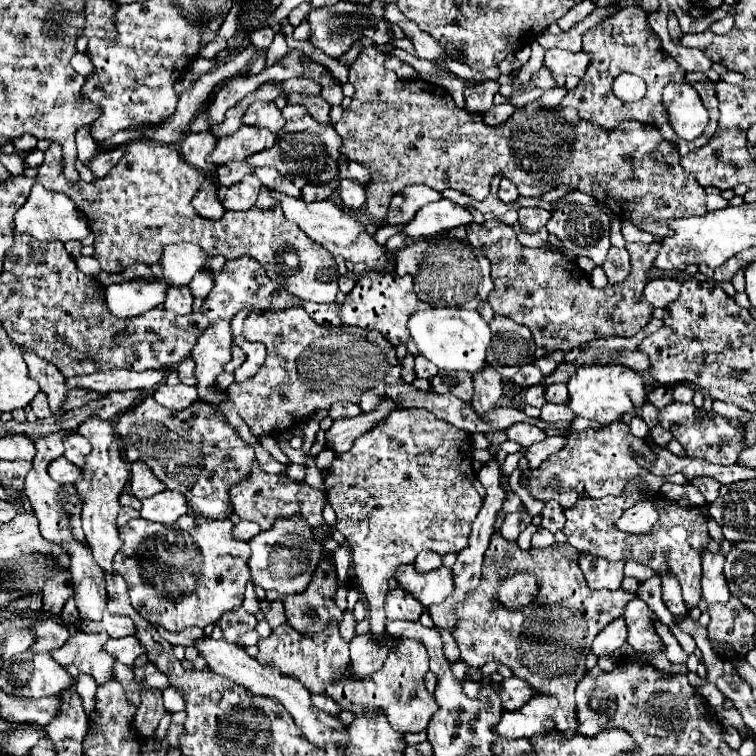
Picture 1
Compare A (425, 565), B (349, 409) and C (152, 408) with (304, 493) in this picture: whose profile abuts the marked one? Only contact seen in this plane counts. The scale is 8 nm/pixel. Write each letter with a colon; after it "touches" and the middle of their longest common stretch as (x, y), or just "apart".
A: apart
B: apart
C: touches (235, 485)

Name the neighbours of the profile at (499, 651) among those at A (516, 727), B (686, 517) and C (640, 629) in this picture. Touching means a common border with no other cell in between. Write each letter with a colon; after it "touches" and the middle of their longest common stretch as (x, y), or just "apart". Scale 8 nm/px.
A: touches (555, 708)
B: touches (572, 546)
C: touches (627, 605)

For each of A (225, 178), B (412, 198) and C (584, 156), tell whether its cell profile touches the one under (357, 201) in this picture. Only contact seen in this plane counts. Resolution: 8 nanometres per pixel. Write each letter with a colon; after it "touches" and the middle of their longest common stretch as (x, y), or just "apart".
A: apart
B: apart
C: touches (365, 197)

